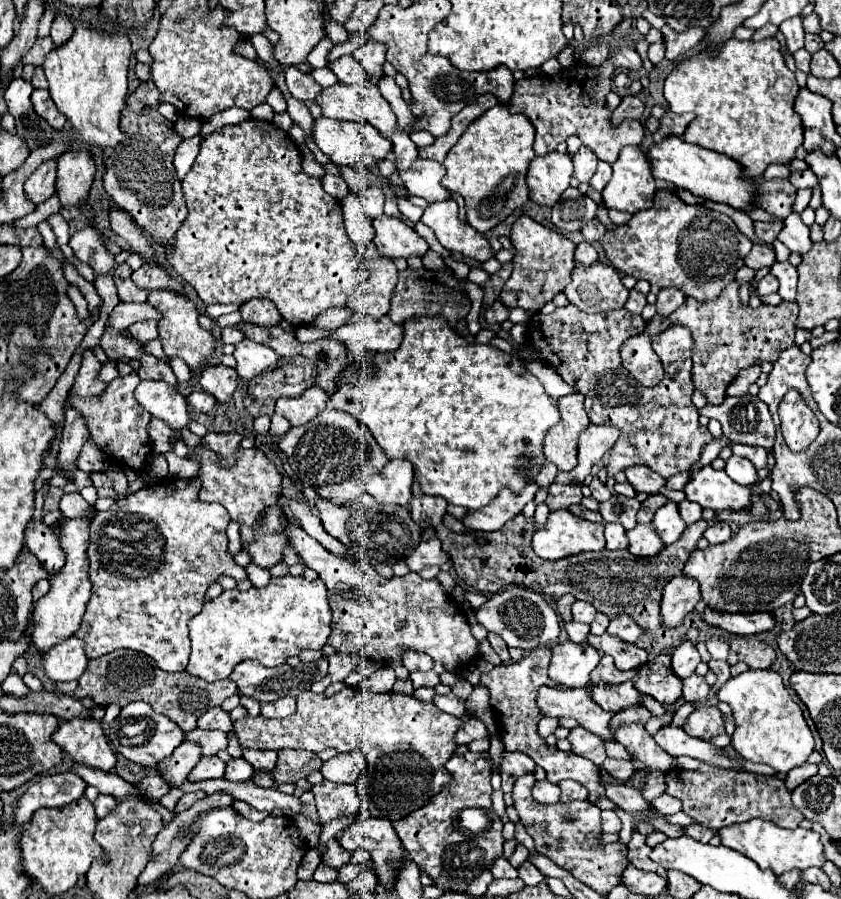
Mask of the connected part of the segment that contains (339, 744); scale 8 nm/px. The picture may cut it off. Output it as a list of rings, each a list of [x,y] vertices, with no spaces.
[[[345,687],[335,697],[325,697],[323,693],[303,691],[297,695],[297,711],[285,719],[265,719],[249,717],[235,721],[233,731],[239,737],[241,747],[253,749],[305,749],[323,751],[333,747],[337,751],[359,749],[367,759],[369,777],[365,787],[357,791],[363,809],[371,817],[387,817],[389,821],[399,821],[421,809],[435,797],[443,785],[451,785],[451,773],[447,773],[445,763],[455,755],[459,747],[455,735],[463,729],[469,715],[453,717],[433,703],[423,703],[413,695],[401,693],[371,693],[361,687]]]

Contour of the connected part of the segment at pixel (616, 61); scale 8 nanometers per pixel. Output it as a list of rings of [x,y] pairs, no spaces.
[[[617,47],[613,57],[607,58],[598,67],[587,67],[583,63],[573,69],[563,69],[557,75],[525,77],[515,81],[515,91],[507,103],[509,113],[523,113],[535,127],[533,149],[537,155],[555,151],[569,135],[579,135],[583,145],[599,155],[599,159],[613,163],[625,145],[639,145],[645,129],[639,121],[623,121],[617,129],[611,129],[611,111],[606,109],[606,96],[611,92],[611,83],[616,68],[637,73],[643,69],[641,55],[633,47]]]

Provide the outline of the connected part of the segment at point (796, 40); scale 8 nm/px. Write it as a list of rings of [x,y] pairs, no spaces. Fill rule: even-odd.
[[[791,17],[779,25],[781,33],[787,39],[787,47],[791,53],[799,51],[803,47],[803,27],[801,27],[801,17]]]

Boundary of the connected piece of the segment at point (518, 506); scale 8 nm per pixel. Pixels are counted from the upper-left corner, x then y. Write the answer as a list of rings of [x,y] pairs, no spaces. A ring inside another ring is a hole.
[[[529,483],[519,493],[501,489],[491,505],[479,511],[469,511],[463,519],[463,525],[473,531],[499,531],[507,521],[511,521],[511,517],[517,517],[529,501],[535,499],[537,489],[537,483]]]

